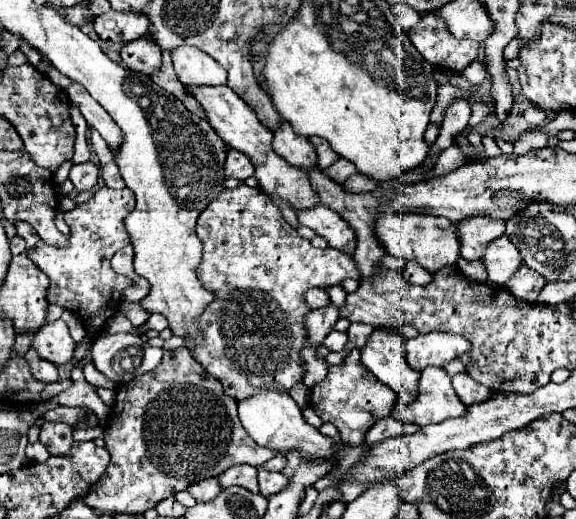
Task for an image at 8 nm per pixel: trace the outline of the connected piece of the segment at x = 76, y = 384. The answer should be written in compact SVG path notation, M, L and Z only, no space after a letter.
M75 365L75 367L73 367L71 379L73 379L73 387L69 387L69 389L63 391L63 393L59 393L59 395L55 397L55 401L61 401L61 405L85 405L87 409L91 409L91 411L97 415L99 425L105 427L111 407L105 405L105 403L99 399L99 395L95 393L93 385L89 385L89 383L85 381L81 365Z

